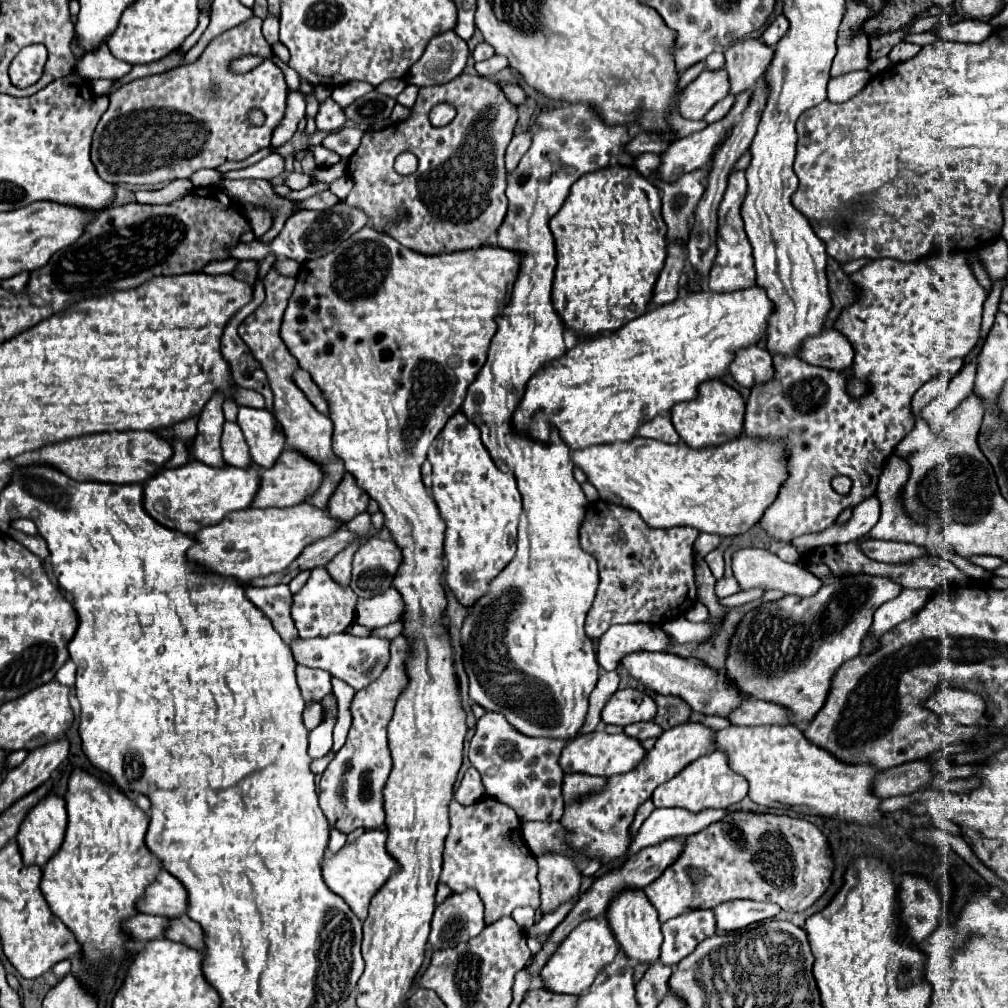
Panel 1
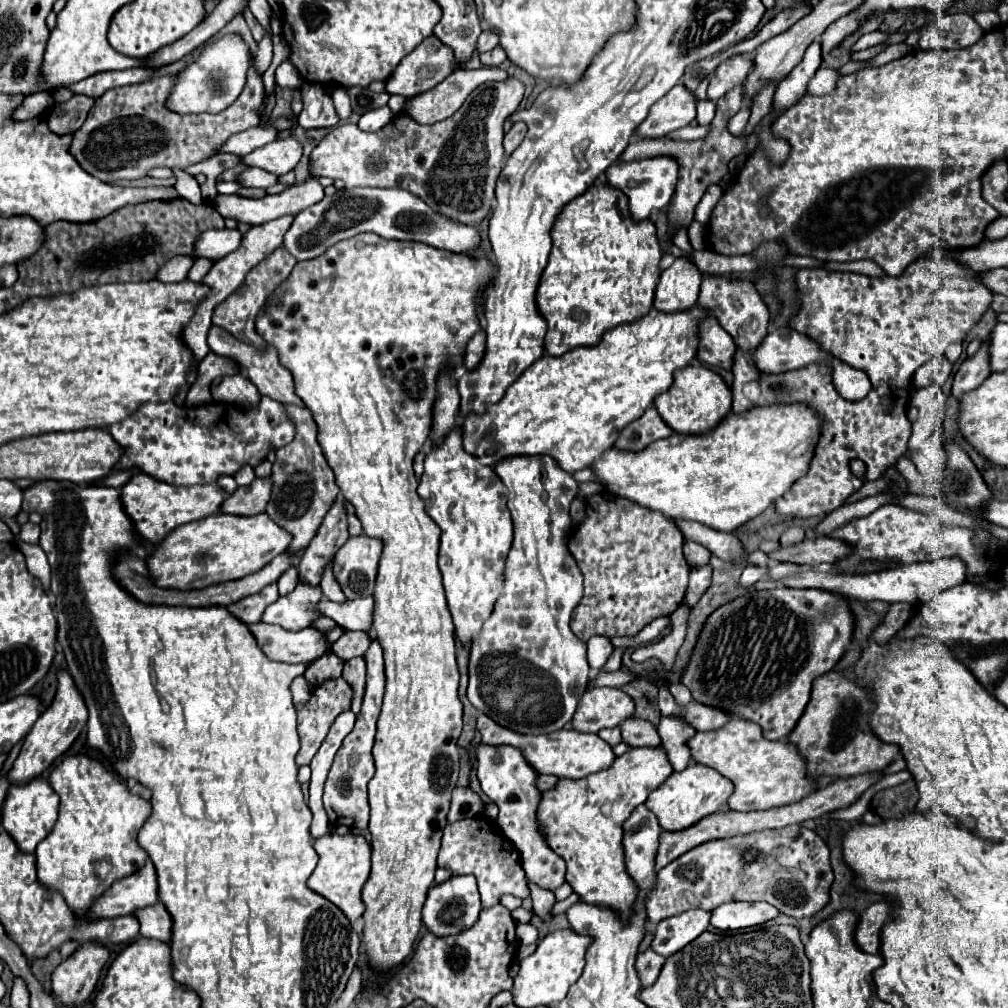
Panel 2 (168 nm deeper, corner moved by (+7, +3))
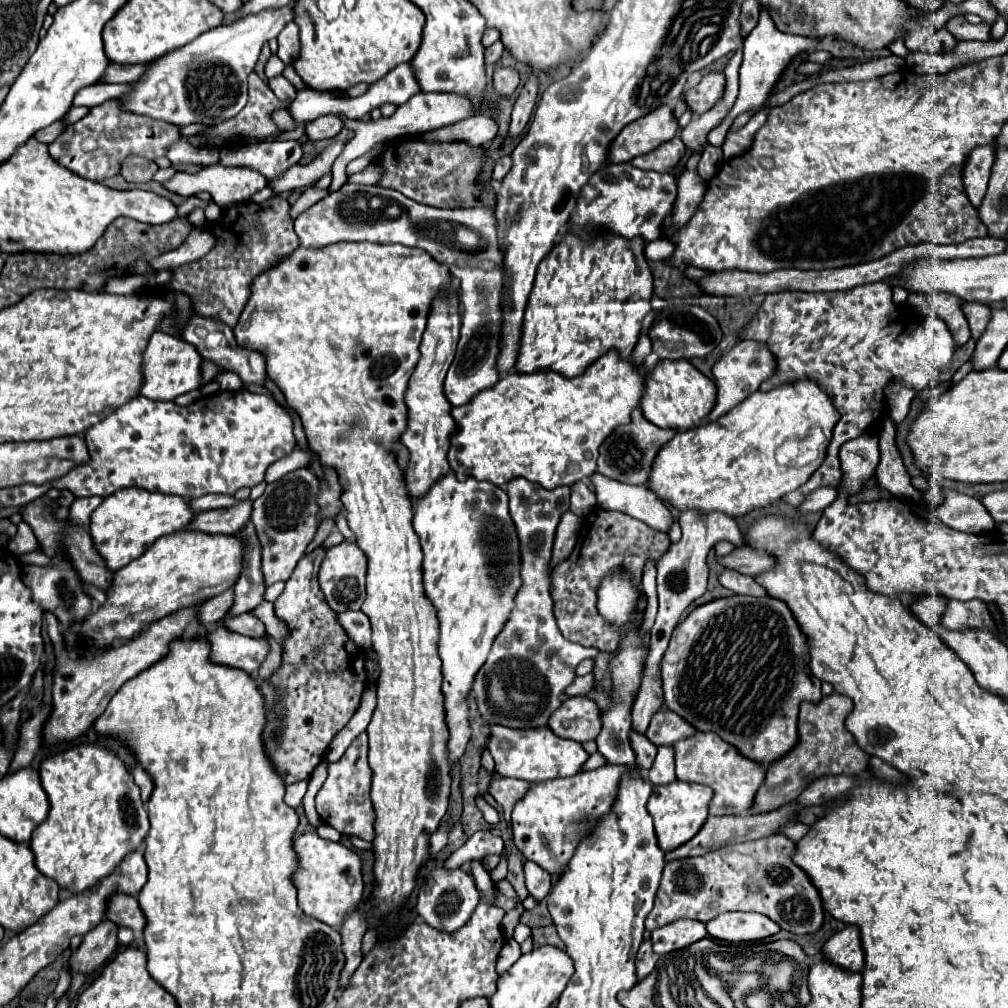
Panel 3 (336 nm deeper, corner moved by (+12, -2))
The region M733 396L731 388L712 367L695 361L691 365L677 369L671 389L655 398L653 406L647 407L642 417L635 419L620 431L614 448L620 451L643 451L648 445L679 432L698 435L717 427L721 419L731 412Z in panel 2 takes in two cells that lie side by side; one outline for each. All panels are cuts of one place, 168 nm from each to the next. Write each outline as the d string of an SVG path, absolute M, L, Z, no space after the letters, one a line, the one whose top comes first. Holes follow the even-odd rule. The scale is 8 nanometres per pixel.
M695 361L677 369L671 389L655 398L653 406L660 417L674 432L698 435L717 427L721 419L731 412L733 396L731 388L712 367Z
M651 406L646 408L642 417L635 419L620 431L613 447L620 451L637 453L654 441L670 437L672 433L673 429L660 417L658 410Z

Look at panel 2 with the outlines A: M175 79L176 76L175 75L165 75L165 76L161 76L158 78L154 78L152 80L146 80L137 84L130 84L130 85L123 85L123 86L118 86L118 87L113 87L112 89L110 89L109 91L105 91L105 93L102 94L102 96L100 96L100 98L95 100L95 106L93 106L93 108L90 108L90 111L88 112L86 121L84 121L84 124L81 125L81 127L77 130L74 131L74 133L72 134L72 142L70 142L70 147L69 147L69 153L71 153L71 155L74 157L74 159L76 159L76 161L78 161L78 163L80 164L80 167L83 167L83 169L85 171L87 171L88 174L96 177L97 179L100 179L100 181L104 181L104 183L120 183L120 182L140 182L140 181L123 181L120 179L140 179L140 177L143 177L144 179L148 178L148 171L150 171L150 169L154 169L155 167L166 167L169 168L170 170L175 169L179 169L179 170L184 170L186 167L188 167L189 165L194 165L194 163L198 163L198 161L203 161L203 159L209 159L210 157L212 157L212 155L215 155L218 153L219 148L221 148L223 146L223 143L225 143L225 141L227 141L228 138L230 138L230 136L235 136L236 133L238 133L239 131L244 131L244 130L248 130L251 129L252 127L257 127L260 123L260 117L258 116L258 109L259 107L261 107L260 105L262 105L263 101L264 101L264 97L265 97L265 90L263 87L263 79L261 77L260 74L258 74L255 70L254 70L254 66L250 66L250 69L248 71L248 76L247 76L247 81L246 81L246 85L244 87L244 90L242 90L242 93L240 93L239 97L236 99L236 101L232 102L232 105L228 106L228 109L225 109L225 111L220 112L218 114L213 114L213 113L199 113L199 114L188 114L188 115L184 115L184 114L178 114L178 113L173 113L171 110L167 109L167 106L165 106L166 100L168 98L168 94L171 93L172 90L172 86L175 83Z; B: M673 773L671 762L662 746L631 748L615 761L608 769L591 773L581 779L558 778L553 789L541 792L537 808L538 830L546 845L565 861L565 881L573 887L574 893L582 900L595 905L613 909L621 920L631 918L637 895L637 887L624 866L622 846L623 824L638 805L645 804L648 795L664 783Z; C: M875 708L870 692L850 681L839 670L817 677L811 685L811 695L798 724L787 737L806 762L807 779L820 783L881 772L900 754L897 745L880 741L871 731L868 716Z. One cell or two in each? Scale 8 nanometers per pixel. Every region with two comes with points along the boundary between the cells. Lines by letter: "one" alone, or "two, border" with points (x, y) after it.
A: one
B: one
C: one

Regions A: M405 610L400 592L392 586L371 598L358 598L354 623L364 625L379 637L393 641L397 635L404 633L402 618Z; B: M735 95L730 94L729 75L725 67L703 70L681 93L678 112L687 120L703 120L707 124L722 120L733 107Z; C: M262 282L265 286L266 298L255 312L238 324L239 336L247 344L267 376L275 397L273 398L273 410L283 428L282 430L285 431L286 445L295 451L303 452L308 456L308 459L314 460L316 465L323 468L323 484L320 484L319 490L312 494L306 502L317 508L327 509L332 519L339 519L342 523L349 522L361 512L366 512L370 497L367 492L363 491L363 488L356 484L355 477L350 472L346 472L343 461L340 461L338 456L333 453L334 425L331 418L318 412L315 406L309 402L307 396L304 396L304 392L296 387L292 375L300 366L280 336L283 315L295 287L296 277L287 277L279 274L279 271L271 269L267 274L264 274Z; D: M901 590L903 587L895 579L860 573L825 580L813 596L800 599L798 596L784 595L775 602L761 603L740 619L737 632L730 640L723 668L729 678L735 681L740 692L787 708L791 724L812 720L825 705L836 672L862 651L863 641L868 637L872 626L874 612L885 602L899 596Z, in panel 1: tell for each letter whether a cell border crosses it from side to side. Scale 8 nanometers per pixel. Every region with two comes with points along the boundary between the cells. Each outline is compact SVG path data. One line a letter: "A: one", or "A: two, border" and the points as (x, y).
A: two, border (401, 621), (393, 621), (387, 625), (372, 629)
B: two, border (729, 94), (725, 95), (704, 118)
C: two, border (345, 471), (327, 500), (327, 508)
D: one

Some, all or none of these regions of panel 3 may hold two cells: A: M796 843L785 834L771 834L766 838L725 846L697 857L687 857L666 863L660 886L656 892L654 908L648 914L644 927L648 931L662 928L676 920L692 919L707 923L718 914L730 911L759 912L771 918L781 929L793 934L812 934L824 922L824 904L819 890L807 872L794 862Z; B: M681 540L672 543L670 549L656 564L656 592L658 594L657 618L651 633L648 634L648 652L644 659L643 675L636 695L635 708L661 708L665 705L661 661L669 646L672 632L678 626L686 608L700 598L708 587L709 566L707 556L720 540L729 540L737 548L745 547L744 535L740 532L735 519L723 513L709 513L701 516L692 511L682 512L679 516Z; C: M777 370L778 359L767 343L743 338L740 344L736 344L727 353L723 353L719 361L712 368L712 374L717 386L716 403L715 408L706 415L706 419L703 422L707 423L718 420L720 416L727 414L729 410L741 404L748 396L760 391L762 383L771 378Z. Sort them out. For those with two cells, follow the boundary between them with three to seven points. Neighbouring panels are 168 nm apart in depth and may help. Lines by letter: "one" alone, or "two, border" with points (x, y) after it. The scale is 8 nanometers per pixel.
A: one
B: one
C: one

